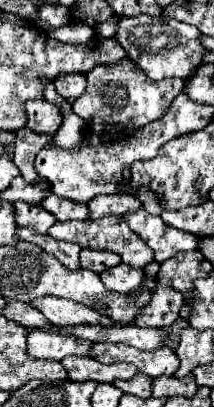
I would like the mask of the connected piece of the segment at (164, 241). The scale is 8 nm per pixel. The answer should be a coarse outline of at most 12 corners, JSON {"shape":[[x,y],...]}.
{"shape":[[126,214],[124,222],[154,250],[156,262],[198,248],[194,234],[160,216]]}

